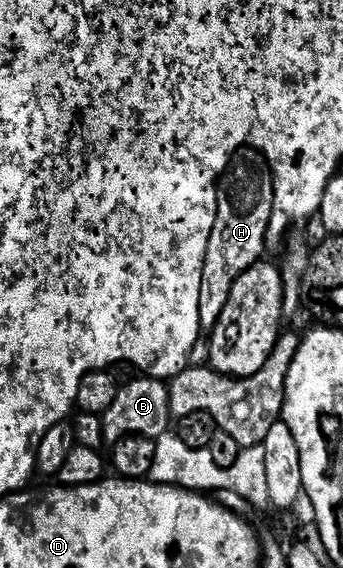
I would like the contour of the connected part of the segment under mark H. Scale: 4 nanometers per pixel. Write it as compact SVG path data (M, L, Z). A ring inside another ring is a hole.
M245 142L244 148L240 152L240 160L235 161L227 170L226 181L228 180L228 183L225 181L219 189L216 223L213 225L212 236L209 237L208 252L202 273L200 322L203 333L213 333L220 316L223 314L225 305L228 304L228 298L236 280L248 268L261 261L265 255L263 252L266 246L266 238L269 239L270 236L270 222L275 206L274 174L271 172L270 162L267 160L269 156L270 153L268 153L266 144Z

